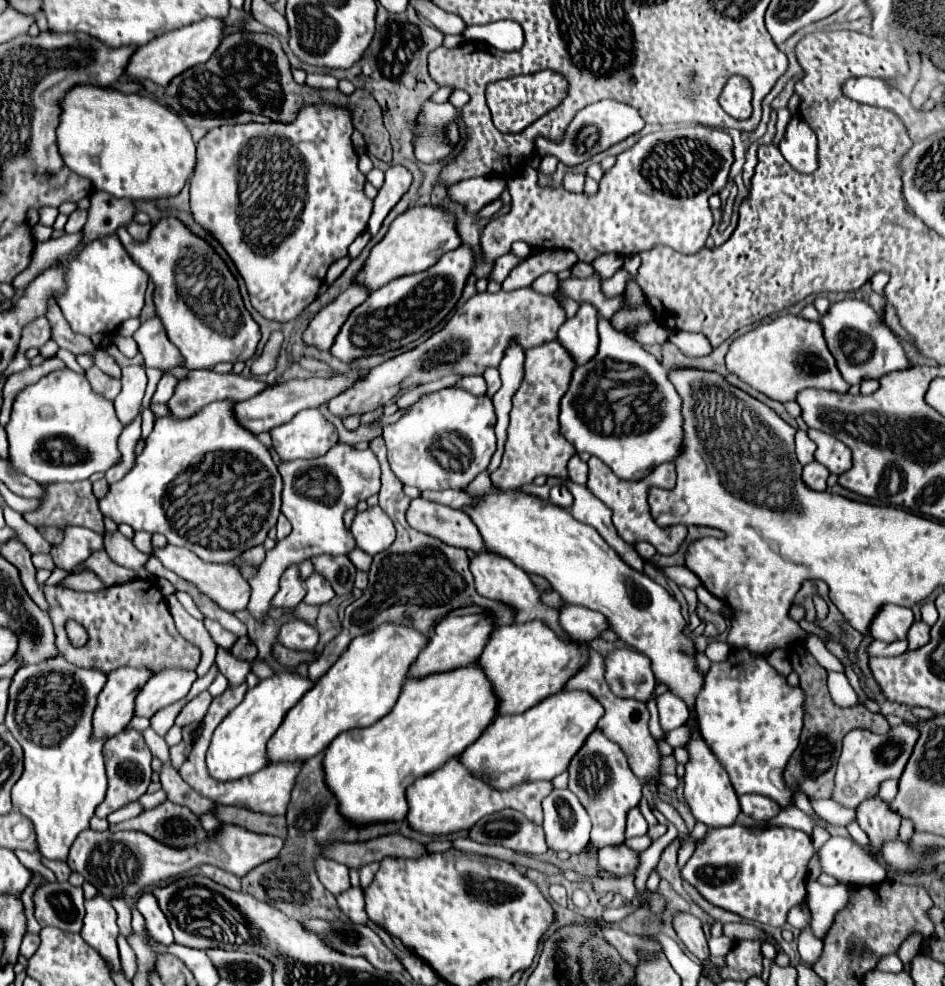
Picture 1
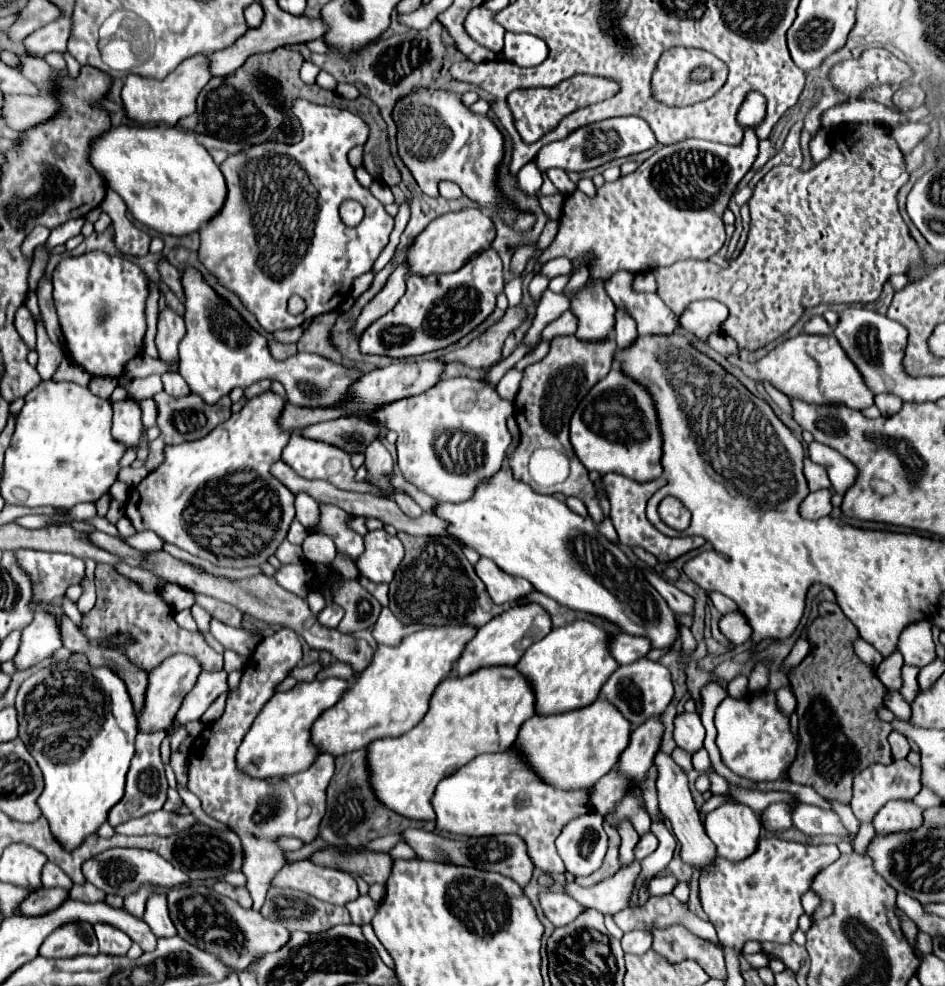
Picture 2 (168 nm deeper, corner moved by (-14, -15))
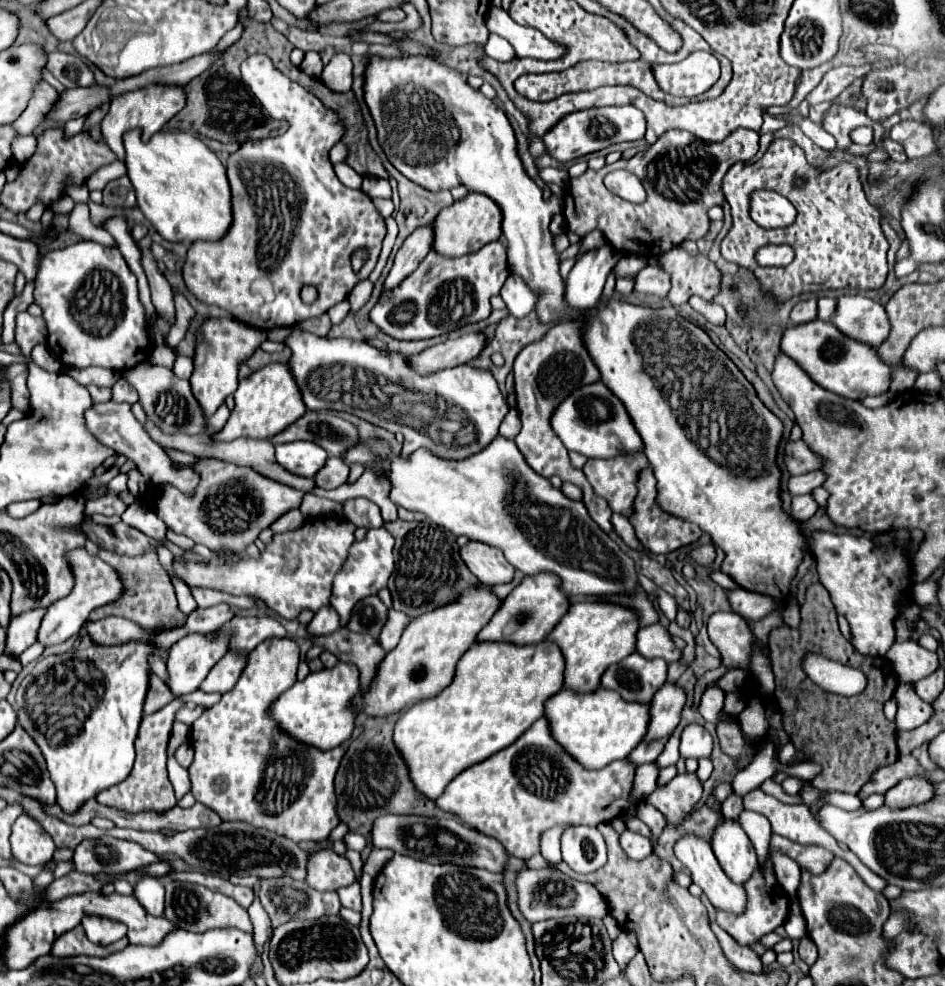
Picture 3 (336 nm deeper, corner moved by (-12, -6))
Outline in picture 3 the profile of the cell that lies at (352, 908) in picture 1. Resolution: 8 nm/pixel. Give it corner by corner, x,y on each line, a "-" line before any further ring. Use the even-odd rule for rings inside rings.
358,882
340,888
338,896
340,896
340,902
344,908
352,908
356,912
362,910
362,896
360,896
360,884

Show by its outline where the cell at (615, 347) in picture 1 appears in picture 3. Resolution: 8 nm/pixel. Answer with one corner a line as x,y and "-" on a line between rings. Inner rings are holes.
600,380
574,390
558,406
558,410
552,414
550,422
552,422
552,428
558,434
558,438
564,442
564,446
568,450
578,452
578,454
584,454
586,458
614,458
614,456
618,456
618,452
622,452
622,454
644,452
642,438
640,438
638,430
634,430
634,422
630,422
630,416
626,414
626,408
622,406
622,402
618,402
618,398
614,398
614,392
610,388
606,388
604,382
600,382

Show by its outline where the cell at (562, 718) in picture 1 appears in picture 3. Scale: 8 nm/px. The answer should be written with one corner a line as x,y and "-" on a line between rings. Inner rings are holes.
562,688
546,700
544,716
550,722
552,738
586,770
598,770
614,760
624,760
640,744
650,720
646,704
626,702
618,692
606,688
598,688
592,694
576,694

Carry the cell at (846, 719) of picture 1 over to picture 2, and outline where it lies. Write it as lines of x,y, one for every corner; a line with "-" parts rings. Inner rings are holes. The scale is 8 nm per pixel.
822,601
818,605
818,617
808,627
808,641
812,645
810,655
802,659
802,663
790,669
788,673
790,689
798,703
796,713
800,721
800,727
798,727
800,745
798,745
796,759
788,769
788,779
792,783
802,783
812,787
818,795
826,799
836,799
842,803
850,803
852,779
860,771
864,771
872,763
884,763
884,765
892,763
888,735
894,731
894,727
878,717
878,709
884,705
884,685
876,677
876,671
856,657
852,649
854,639
858,639
858,631
844,617
840,607
836,603

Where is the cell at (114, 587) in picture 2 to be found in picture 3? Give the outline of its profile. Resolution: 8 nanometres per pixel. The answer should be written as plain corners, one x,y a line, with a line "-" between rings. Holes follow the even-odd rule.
100,550
98,558
102,558
106,564
114,566
114,570
118,570
118,574
122,574
122,582
126,582
126,594
122,594
122,598
100,606
98,610
90,612
90,620
102,620
104,616
124,616
136,624
140,624
146,630
174,630
174,628
182,628
186,626
186,616
180,612
178,602
176,602
176,594
174,594
174,586
166,574
166,570
162,568
162,564
158,562
156,552
148,552
144,556
138,558
130,558
130,556
120,556
114,552
106,552

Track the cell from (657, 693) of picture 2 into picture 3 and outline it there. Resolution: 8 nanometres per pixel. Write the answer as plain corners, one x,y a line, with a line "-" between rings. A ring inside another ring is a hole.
634,652
604,672
602,686
616,690
624,700
648,704
666,682
666,670
668,664
662,658
648,660

